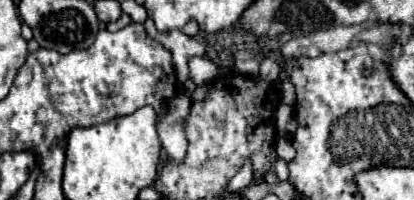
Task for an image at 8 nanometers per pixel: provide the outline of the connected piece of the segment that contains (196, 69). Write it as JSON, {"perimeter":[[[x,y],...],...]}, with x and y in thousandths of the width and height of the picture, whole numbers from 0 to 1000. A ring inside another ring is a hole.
{"perimeter":[[[459,290],[454,300],[454,330],[459,330],[459,390],[469,400],[469,420],[488,430],[498,410],[512,410],[522,380],[531,380],[531,340],[502,300],[502,290]]]}

